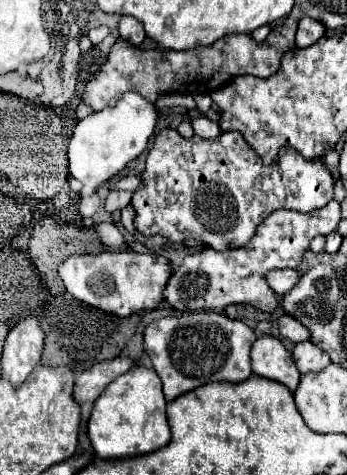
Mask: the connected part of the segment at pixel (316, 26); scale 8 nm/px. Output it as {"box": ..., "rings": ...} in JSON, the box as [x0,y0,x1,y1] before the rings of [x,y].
{"box":[295,17,325,47],"rings":[[[305,17],[297,25],[295,43],[297,43],[297,47],[307,47],[307,45],[313,45],[313,41],[321,39],[323,35],[325,35],[325,27],[319,21]]]}

